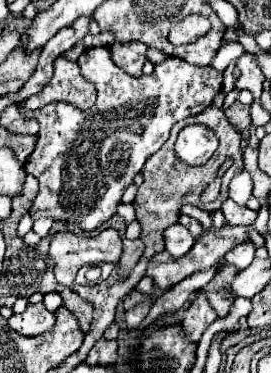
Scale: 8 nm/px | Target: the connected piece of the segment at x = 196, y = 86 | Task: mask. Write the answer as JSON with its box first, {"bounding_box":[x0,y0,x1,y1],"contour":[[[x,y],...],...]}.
{"bounding_box":[18,47,222,231],"contour":[[[108,47],[86,49],[80,55],[78,65],[84,79],[92,81],[98,91],[98,99],[88,111],[76,109],[70,103],[50,103],[38,111],[26,111],[22,103],[18,107],[26,117],[32,117],[40,123],[36,147],[24,165],[26,173],[36,177],[40,183],[38,197],[30,209],[32,219],[52,217],[68,223],[78,223],[84,231],[94,231],[116,213],[124,189],[140,173],[146,159],[166,143],[174,123],[202,113],[202,109],[212,103],[214,95],[222,89],[222,73],[214,67],[196,67],[178,57],[166,57],[154,67],[150,75],[130,77],[118,65],[114,65]]]}

